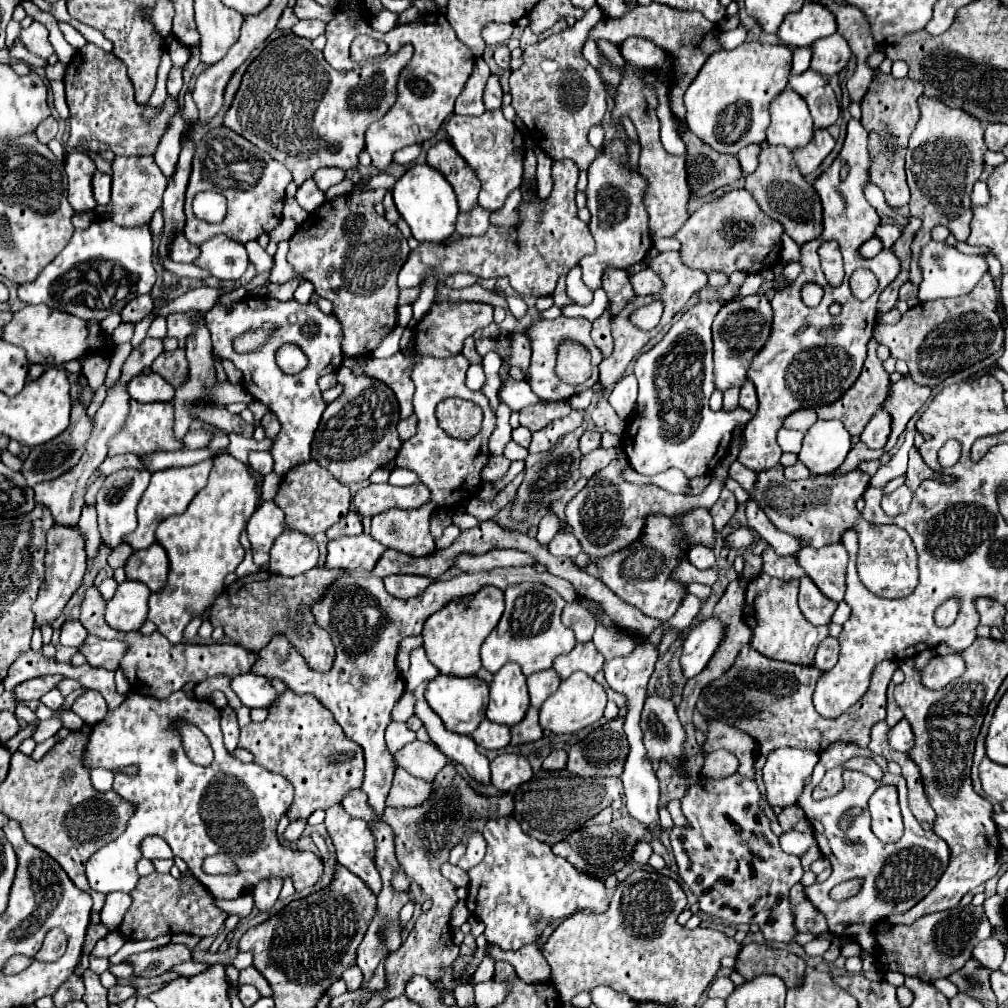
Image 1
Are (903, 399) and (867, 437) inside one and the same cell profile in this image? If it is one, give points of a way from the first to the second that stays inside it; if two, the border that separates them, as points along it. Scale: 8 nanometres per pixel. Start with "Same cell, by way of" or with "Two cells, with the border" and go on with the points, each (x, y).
Two cells, with the border (883, 407), (884, 410), (887, 410), (890, 413), (891, 416), (891, 434), (888, 438), (887, 444), (883, 448)

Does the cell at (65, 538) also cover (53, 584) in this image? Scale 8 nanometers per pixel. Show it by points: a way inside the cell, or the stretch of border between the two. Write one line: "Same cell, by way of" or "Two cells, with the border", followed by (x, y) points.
Same cell, by way of (57, 560)

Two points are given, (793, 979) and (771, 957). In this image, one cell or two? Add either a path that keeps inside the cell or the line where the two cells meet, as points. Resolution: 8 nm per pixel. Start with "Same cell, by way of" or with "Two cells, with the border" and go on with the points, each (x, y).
Same cell, by way of (792, 969)

